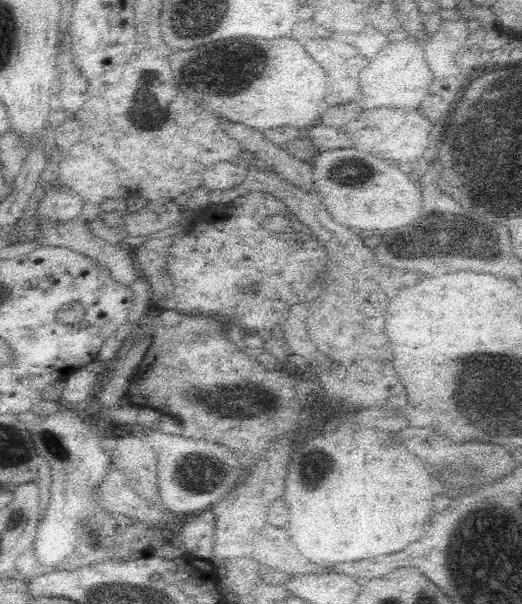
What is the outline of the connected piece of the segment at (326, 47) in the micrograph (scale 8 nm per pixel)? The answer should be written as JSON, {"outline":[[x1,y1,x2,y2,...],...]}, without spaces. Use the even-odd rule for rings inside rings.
{"outline":[[312,39,308,41,306,51,328,75,325,100,331,101,332,105,352,101,356,89,360,89,358,73,368,61,352,45,330,39]]}

